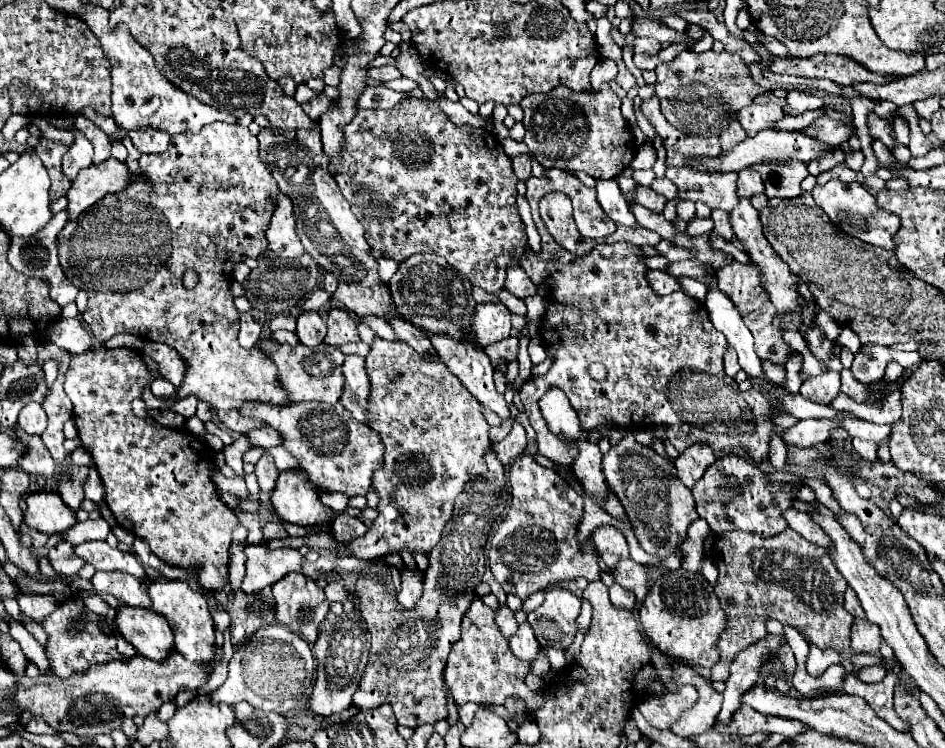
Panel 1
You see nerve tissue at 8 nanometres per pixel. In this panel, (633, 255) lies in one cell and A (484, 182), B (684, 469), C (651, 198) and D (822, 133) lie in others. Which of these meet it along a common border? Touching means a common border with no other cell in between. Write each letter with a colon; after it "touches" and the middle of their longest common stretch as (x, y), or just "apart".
A: touches (521, 256)
B: touches (701, 443)
C: apart
D: apart

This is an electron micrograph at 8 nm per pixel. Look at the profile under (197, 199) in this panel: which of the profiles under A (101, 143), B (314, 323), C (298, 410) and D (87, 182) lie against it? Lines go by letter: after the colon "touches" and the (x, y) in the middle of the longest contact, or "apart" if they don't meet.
A: apart
B: apart
C: touches (258, 400)
D: touches (102, 198)

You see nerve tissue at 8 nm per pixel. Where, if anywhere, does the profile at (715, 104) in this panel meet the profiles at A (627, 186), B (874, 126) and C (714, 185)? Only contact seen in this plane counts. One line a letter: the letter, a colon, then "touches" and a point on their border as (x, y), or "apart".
A: apart
B: apart
C: apart

